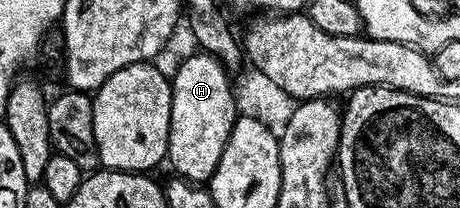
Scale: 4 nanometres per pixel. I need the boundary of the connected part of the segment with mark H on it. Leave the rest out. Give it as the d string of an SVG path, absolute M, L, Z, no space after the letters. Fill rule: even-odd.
M195 53L180 68L176 71L176 76L171 76L170 82L172 85L172 108L170 109L170 137L168 138L168 158L167 162L172 163L172 167L177 176L182 179L188 180L193 185L207 184L208 180L212 178L214 169L218 169L218 161L222 161L222 149L226 149L226 141L230 137L230 129L236 124L238 112L236 109L236 96L234 94L234 83L230 78L228 80L229 72L220 64L213 55L206 55L203 53Z

